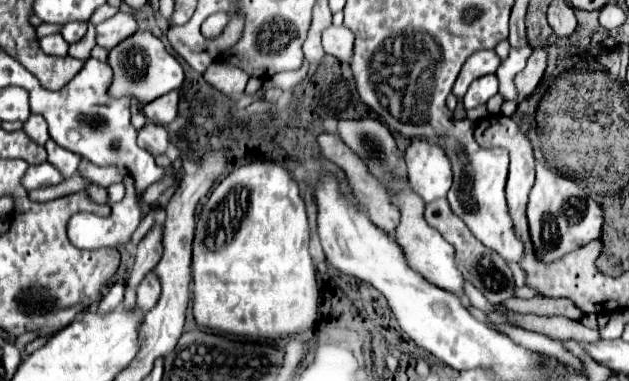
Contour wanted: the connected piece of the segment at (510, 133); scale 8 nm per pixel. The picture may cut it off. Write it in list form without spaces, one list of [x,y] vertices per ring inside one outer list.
[[[489,115],[485,119],[481,119],[477,125],[477,131],[475,131],[475,139],[481,147],[505,147],[509,151],[509,157],[511,157],[511,165],[509,165],[509,179],[507,179],[507,203],[509,203],[509,213],[511,213],[511,219],[513,219],[513,225],[515,225],[515,231],[517,235],[523,239],[523,241],[529,241],[531,243],[531,235],[529,235],[529,229],[527,229],[527,201],[529,201],[529,193],[533,189],[533,181],[535,181],[535,159],[533,159],[533,145],[531,141],[527,139],[525,133],[521,133],[519,125],[511,119],[511,117],[505,117],[505,115]]]

